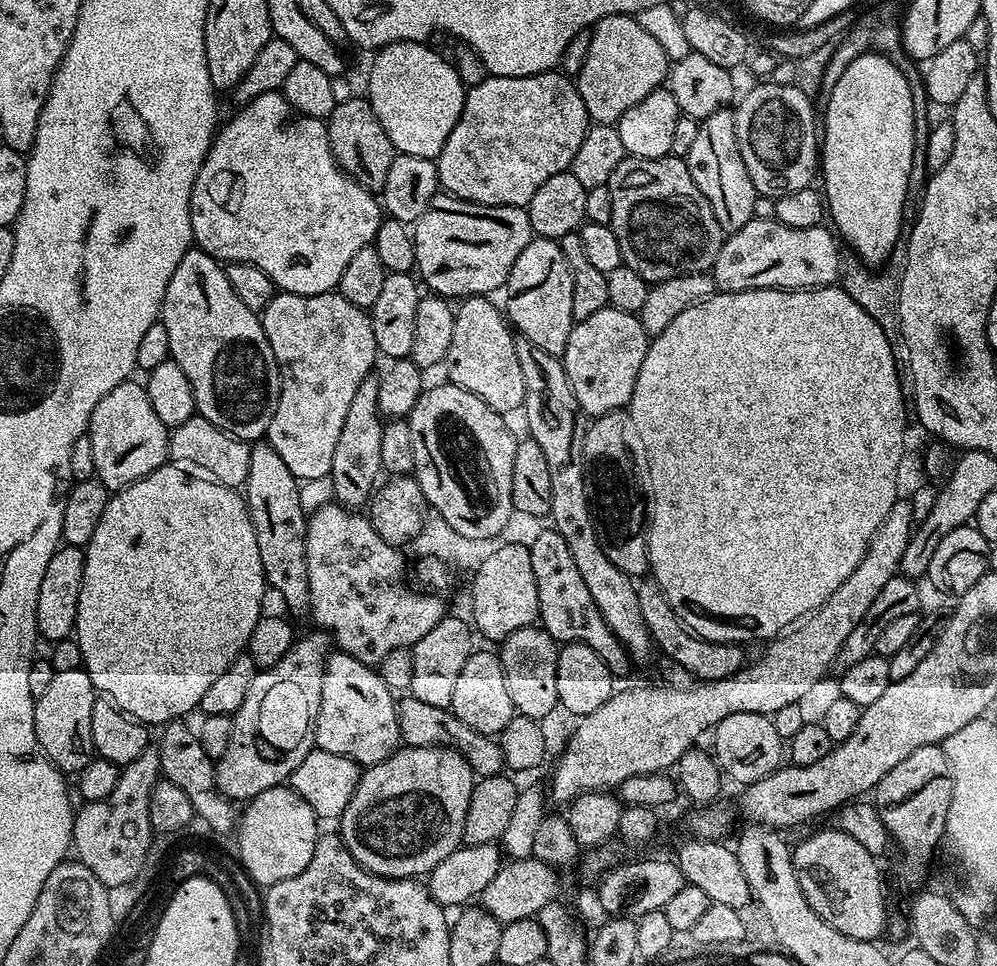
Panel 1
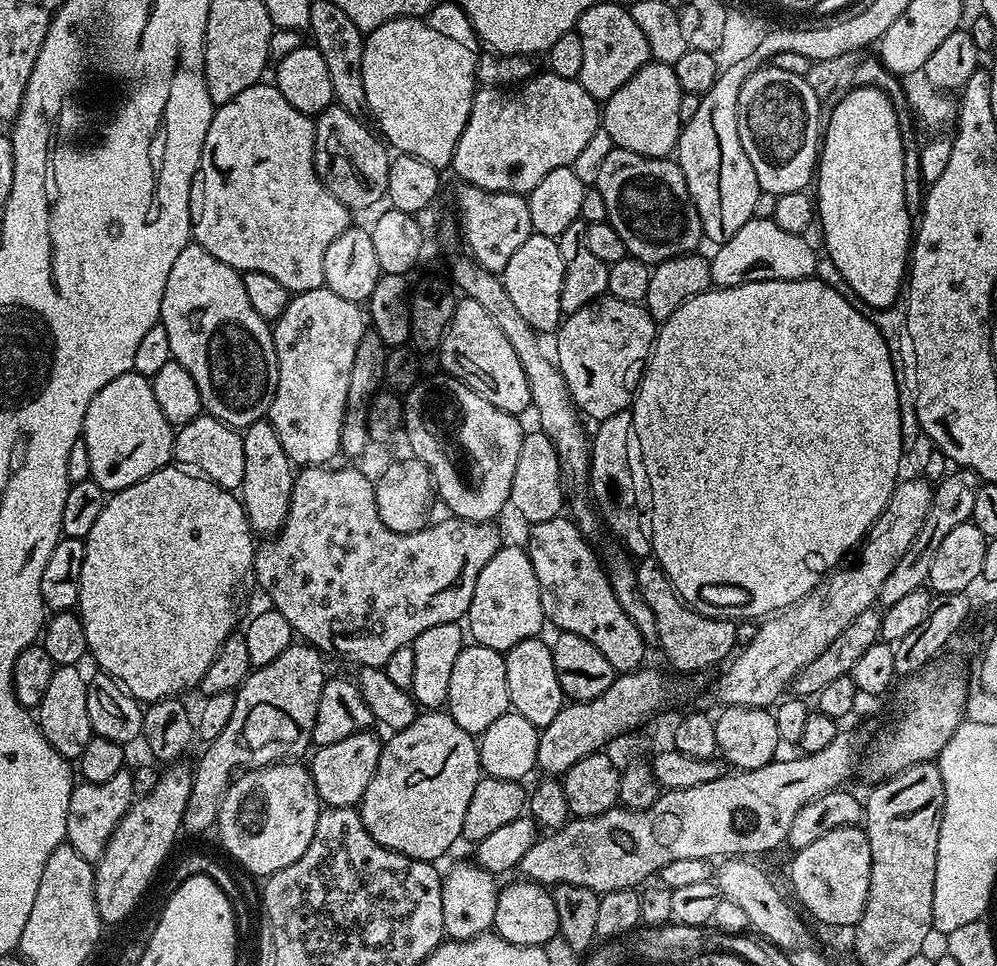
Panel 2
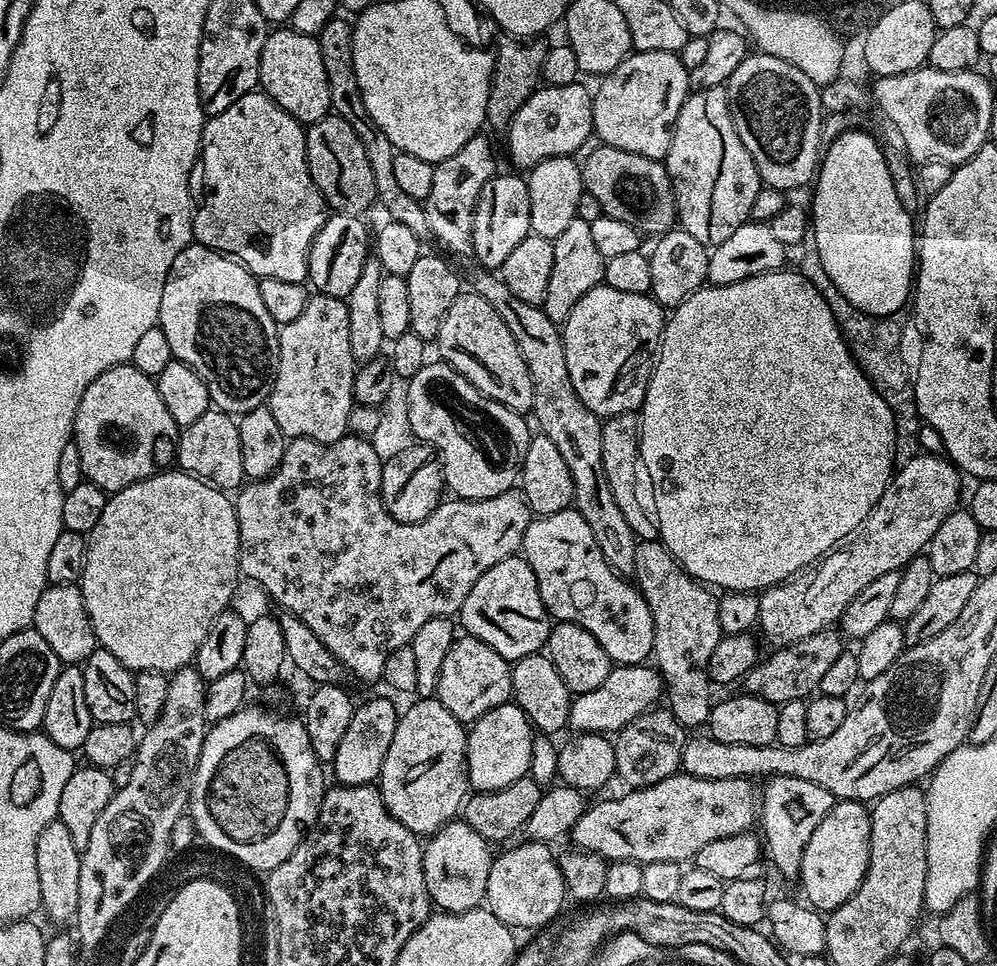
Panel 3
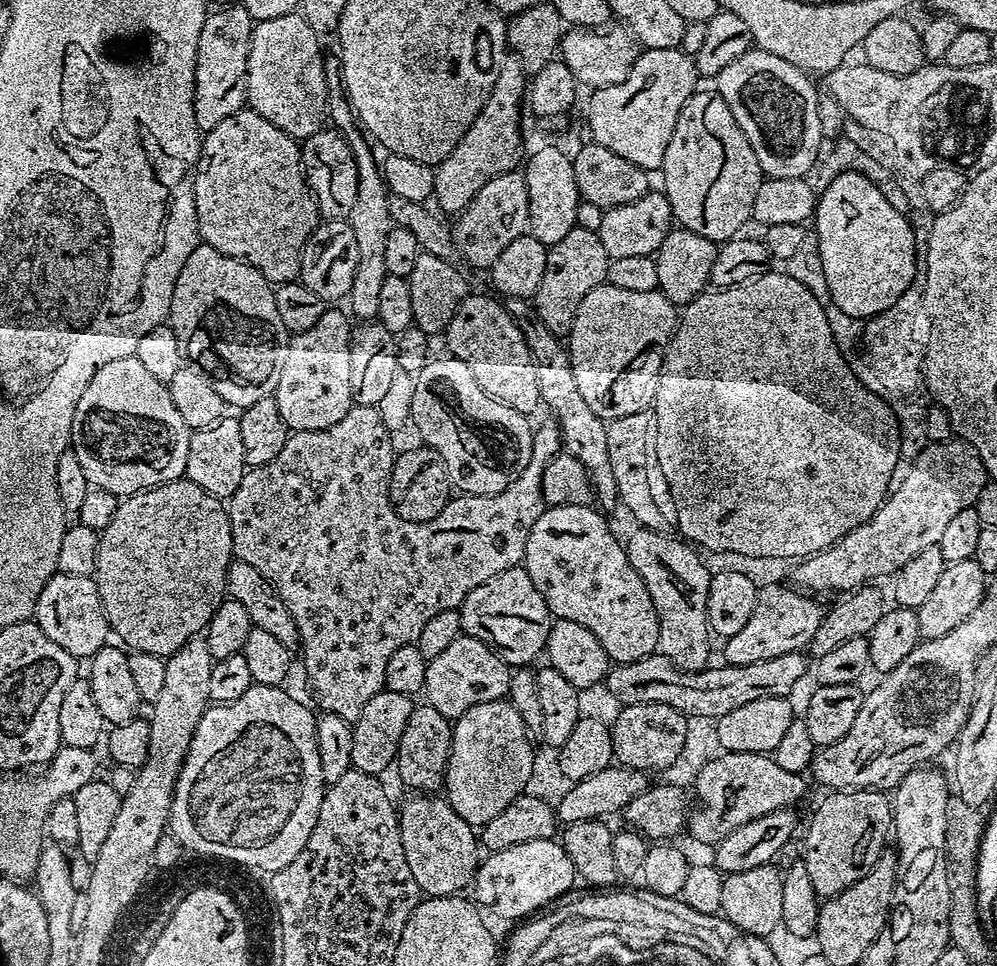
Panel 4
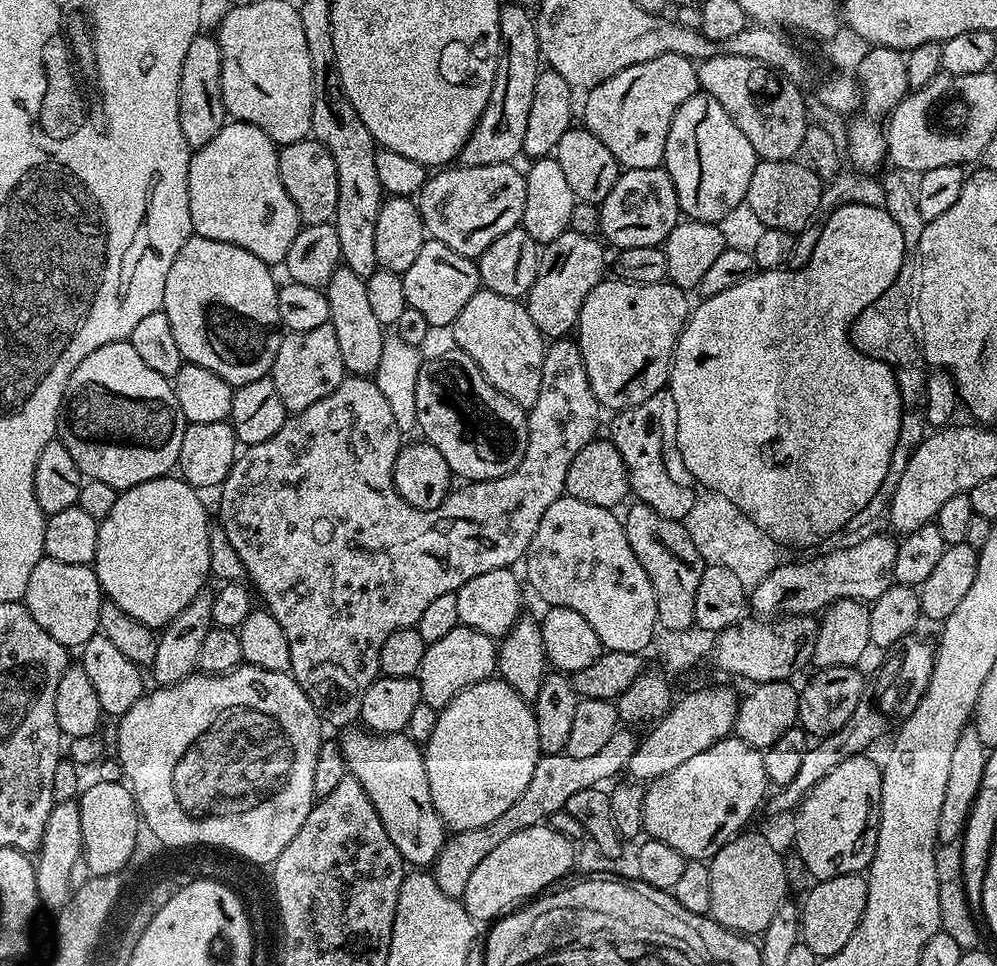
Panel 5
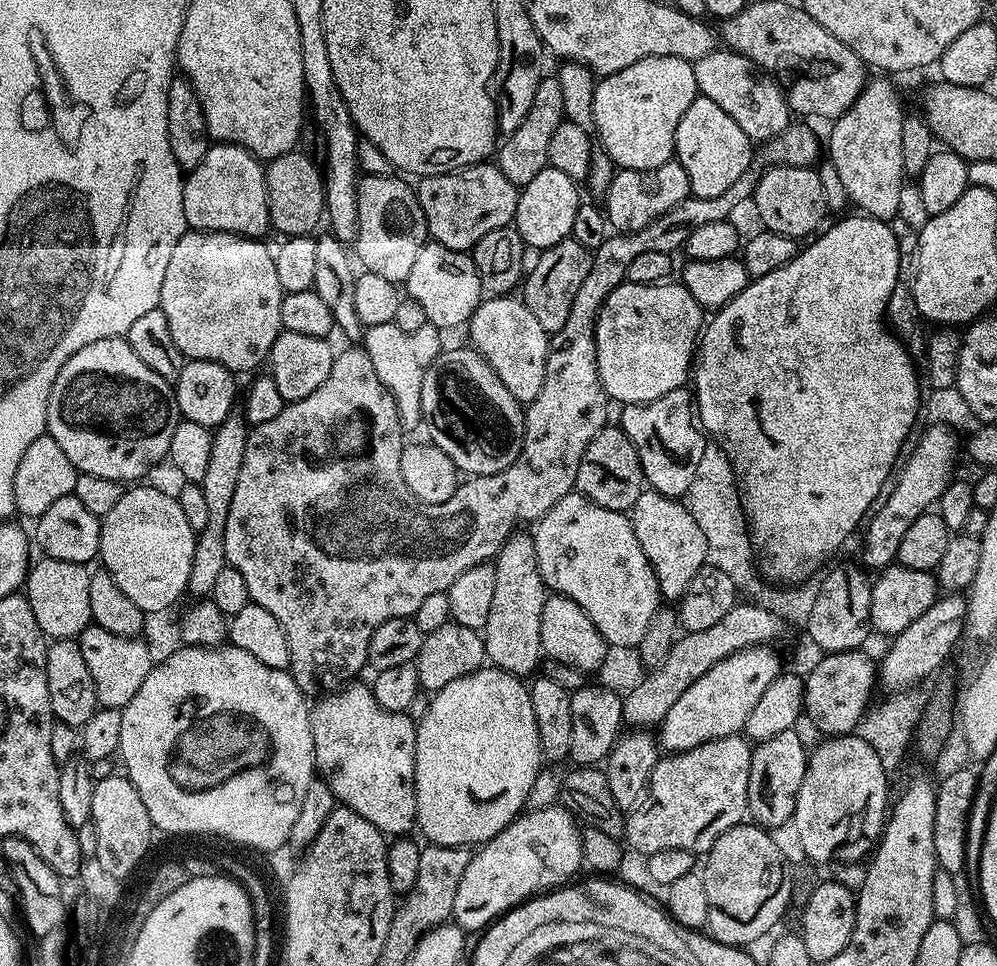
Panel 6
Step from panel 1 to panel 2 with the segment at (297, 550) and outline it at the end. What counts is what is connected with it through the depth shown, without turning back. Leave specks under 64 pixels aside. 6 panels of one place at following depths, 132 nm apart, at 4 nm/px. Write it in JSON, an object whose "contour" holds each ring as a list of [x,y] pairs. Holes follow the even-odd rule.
{"contour":[[[267,419],[243,429],[244,476],[240,487],[240,501],[255,533],[270,536],[279,532],[289,510],[289,498],[295,480],[294,466],[278,440],[278,434]]]}

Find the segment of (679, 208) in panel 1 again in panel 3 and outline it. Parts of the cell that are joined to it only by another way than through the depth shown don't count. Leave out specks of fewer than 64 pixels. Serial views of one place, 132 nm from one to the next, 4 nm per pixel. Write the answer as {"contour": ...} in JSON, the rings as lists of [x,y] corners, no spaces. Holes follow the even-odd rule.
{"contour":[[[601,143],[600,148],[586,158],[580,173],[584,179],[584,190],[588,196],[596,192],[592,200],[601,213],[610,218],[618,218],[618,222],[630,222],[645,237],[659,238],[672,231],[677,223],[676,195],[672,179],[667,167],[661,161],[655,160],[648,164],[650,158],[642,157],[628,150],[618,149],[612,152],[614,146]]]}

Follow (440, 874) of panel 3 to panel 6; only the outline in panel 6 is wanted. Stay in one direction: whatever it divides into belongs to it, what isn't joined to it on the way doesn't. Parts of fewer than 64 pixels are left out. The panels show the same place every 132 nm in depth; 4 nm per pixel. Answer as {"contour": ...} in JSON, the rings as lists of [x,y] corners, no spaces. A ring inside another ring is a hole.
{"contour":[[[352,682],[341,692],[336,692],[333,696],[328,696],[325,700],[320,700],[311,709],[312,717],[312,737],[314,738],[314,758],[316,759],[315,771],[318,773],[319,779],[325,780],[330,786],[330,790],[336,795],[337,801],[343,807],[354,810],[358,814],[362,814],[362,818],[366,818],[366,822],[374,825],[378,831],[383,832],[388,838],[404,838],[409,835],[408,831],[416,828],[416,787],[414,786],[414,754],[416,753],[416,725],[417,721],[413,720],[407,712],[391,712],[382,706],[378,706],[378,702],[374,698],[371,687],[367,683],[356,684],[360,682]]]}

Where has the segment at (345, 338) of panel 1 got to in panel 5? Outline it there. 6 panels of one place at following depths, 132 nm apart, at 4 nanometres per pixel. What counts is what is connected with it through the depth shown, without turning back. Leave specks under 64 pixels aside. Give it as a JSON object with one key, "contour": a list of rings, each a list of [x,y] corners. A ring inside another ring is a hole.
{"contour":[[[331,323],[317,326],[314,330],[281,335],[270,377],[289,413],[306,410],[306,406],[314,406],[314,402],[338,390],[345,375],[342,349],[338,347],[338,337]]]}

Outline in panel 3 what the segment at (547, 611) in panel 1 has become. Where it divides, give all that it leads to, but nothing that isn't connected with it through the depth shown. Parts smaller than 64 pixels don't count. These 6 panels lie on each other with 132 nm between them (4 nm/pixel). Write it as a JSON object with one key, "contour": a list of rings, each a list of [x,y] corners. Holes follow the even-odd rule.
{"contour":[[[575,507],[563,508],[558,514],[533,518],[524,535],[522,555],[528,561],[530,570],[534,570],[540,597],[553,621],[577,624],[582,626],[582,630],[590,630],[590,634],[598,638],[598,646],[602,646],[612,659],[613,665],[643,664],[652,656],[654,618],[650,614],[650,606],[646,606],[646,598],[635,583],[617,576],[606,558],[602,558],[602,550],[598,550],[598,542],[594,542],[594,534],[590,526],[586,526],[586,518],[582,518]]]}

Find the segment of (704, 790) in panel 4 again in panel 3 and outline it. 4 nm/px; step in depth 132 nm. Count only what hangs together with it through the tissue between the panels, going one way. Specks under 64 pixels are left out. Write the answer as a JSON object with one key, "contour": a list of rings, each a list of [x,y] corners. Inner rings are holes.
{"contour":[[[774,776],[762,788],[762,795],[758,800],[758,820],[764,823],[763,839],[766,841],[766,852],[780,852],[780,856],[799,856],[806,850],[810,842],[810,834],[818,830],[822,818],[830,814],[834,797],[825,788],[814,782],[806,782],[800,778]]]}

